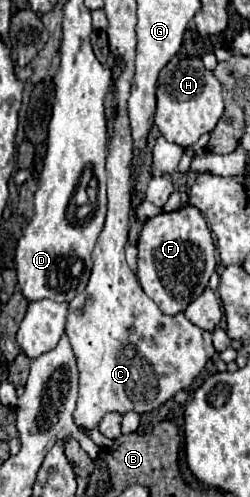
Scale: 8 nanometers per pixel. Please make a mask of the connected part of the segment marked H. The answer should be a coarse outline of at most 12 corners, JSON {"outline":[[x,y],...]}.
{"outline":[[201,58],[159,74],[155,126],[183,148],[223,116]]}

